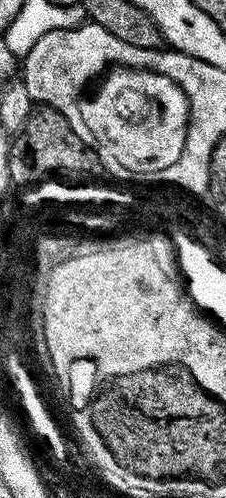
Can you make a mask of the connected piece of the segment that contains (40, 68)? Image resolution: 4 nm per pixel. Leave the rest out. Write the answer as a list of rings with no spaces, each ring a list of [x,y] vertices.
[[[87,20],[74,28],[65,28],[41,36],[41,40],[37,40],[37,44],[33,44],[33,48],[29,48],[29,52],[22,55],[21,81],[25,84],[32,103],[59,110],[61,116],[69,120],[69,128],[78,130],[77,111],[73,104],[76,88],[94,81],[113,64],[128,63],[136,63],[139,67],[152,67],[155,71],[164,71],[180,82],[187,82],[187,78],[191,78],[191,74],[187,74],[187,66],[195,66],[195,74],[199,74],[199,70],[207,70],[207,64],[199,66],[199,60],[183,54],[180,50],[133,48],[133,44],[117,40],[113,32],[105,32],[105,28]]]

